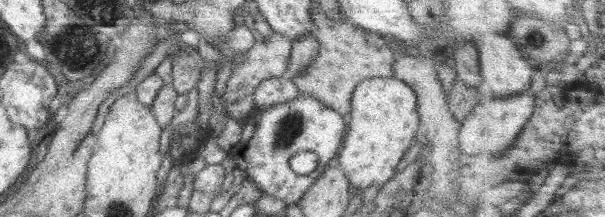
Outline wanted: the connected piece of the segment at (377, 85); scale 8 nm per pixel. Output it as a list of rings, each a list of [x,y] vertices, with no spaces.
[[[368,78],[356,85],[351,97],[350,123],[343,137],[342,149],[335,164],[339,167],[355,187],[364,191],[367,187],[381,187],[392,179],[396,166],[404,157],[406,150],[414,144],[415,135],[421,131],[421,121],[417,112],[417,97],[415,91],[398,78]]]

